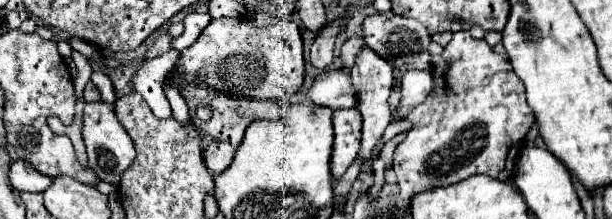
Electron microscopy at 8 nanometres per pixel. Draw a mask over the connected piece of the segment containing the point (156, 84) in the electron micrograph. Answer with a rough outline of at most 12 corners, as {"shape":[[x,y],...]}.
{"shape":[[178,51],[148,59],[132,77],[158,119],[172,117],[162,91],[174,69]]}

